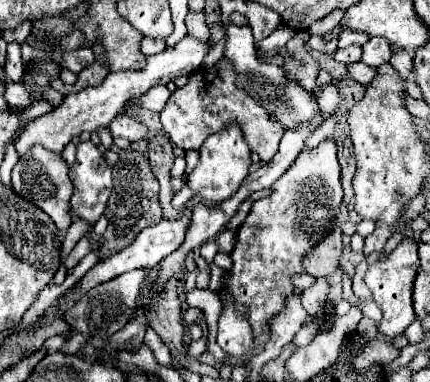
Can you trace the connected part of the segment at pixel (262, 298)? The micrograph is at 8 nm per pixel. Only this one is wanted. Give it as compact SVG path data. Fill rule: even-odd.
M327 137L313 149L303 149L299 157L293 161L293 165L269 187L269 195L255 201L247 219L237 229L237 241L231 251L233 267L223 277L223 293L231 295L233 307L241 317L247 317L247 321L253 327L253 335L269 335L269 323L271 319L285 309L285 299L289 295L295 295L297 289L293 287L293 273L303 273L303 259L305 255L329 235L329 231L335 227L335 219L341 211L343 201L343 187L341 187L341 167L337 161L337 143L333 137Z

